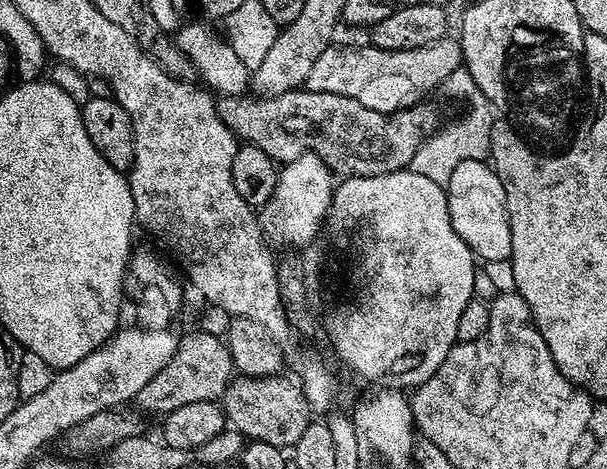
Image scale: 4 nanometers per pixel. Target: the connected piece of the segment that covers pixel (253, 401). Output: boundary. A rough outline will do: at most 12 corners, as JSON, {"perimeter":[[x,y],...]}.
{"perimeter":[[241,375],[224,419],[249,441],[291,449],[313,423],[295,379]]}

